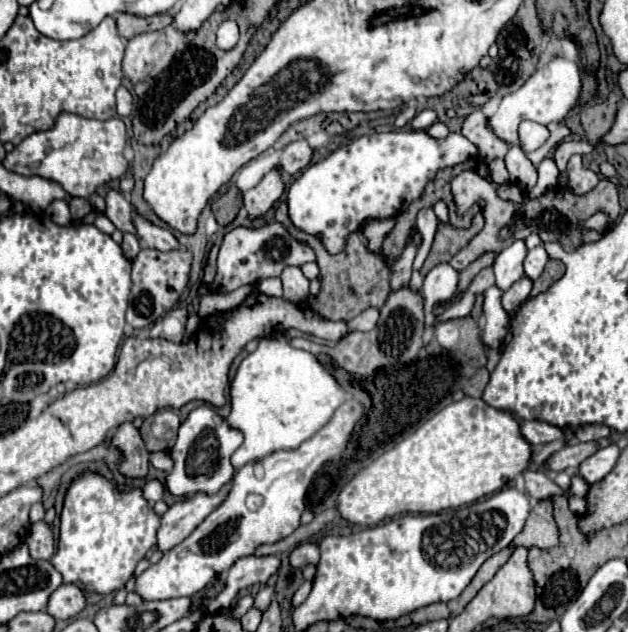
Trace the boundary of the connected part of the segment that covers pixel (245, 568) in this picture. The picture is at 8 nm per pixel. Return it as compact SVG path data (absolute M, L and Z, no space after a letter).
M277 555L267 557L243 557L233 563L233 567L225 575L225 588L215 599L207 601L207 613L221 613L227 611L233 601L237 599L237 593L241 589L251 587L255 583L267 583L267 579L277 573L281 565L281 559Z

